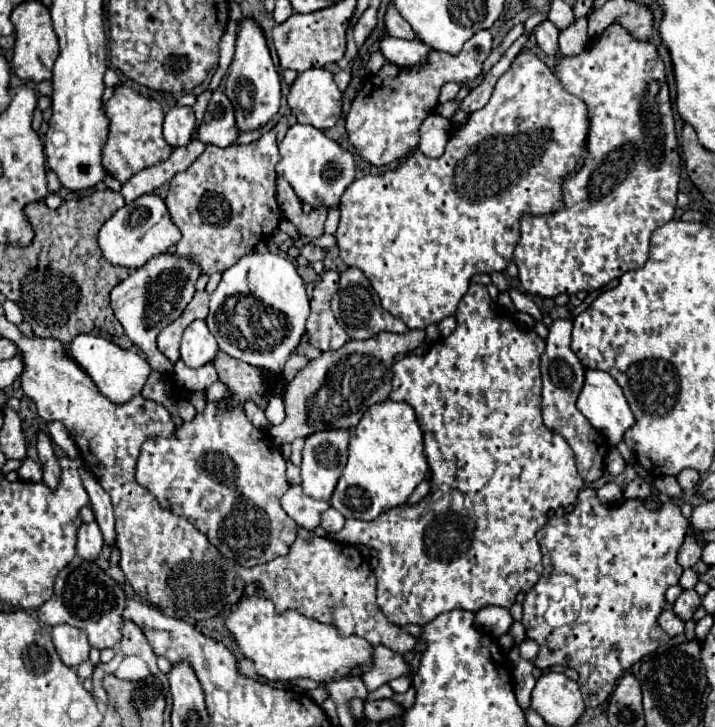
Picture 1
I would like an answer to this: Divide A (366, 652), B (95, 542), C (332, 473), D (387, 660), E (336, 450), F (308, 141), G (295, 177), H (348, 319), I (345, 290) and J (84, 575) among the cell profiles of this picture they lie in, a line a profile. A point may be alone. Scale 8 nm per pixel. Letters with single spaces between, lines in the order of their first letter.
A
B
C E
D
F G
H I
J

